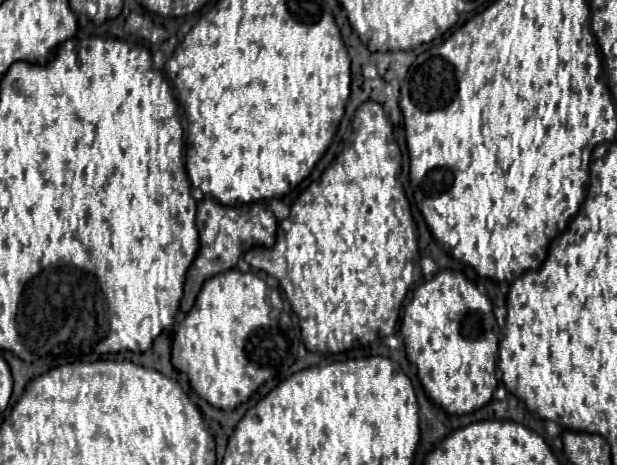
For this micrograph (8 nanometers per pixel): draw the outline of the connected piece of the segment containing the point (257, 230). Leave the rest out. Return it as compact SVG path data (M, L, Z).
M203 198L197 204L197 228L199 228L199 252L193 260L193 264L187 270L187 280L185 280L185 292L181 298L181 310L189 312L199 290L201 284L215 276L221 274L229 268L233 268L239 260L239 256L253 248L255 244L259 246L273 246L275 242L275 232L277 232L277 220L269 208L269 202L251 202L245 206L223 206L213 198Z

